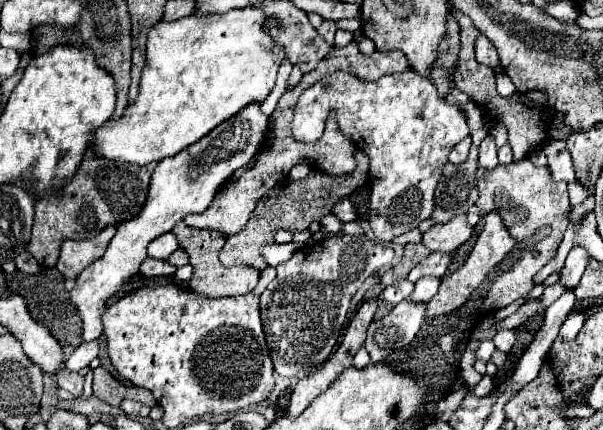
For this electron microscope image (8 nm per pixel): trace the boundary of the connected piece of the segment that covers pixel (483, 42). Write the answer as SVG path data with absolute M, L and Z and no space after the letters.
M480 33L475 41L475 53L477 53L477 61L497 69L499 67L499 55L495 45L493 45L485 35Z

